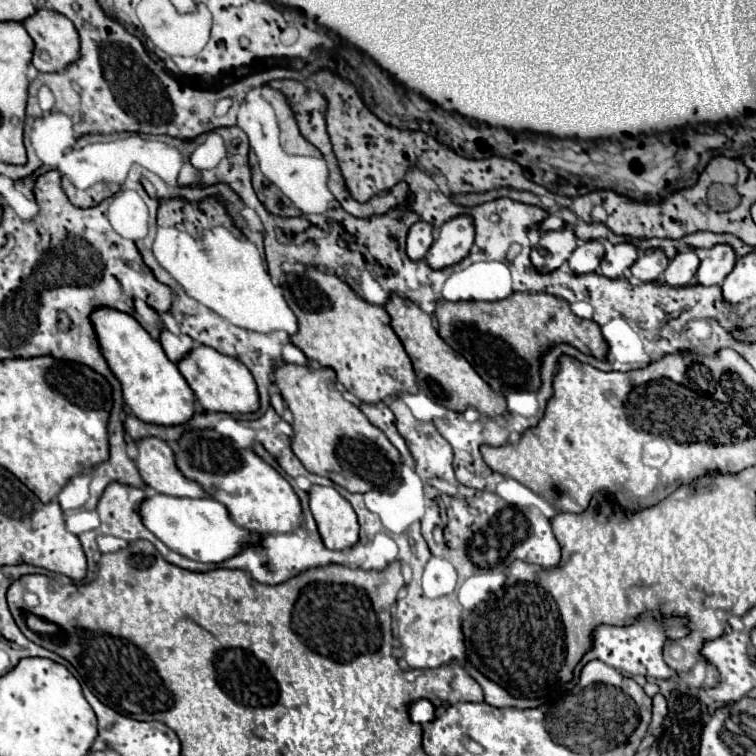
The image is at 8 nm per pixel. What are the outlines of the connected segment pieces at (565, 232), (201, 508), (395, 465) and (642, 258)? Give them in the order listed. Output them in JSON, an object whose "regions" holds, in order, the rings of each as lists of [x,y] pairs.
{"regions":[[[[569,226],[561,230],[547,230],[541,234],[541,240],[531,250],[531,262],[535,270],[547,274],[557,270],[563,262],[569,260],[571,252],[575,250],[577,236]]],[[[155,494],[139,504],[143,524],[171,550],[199,562],[223,562],[239,554],[247,542],[257,542],[259,534],[239,528],[227,508],[215,498],[177,498],[167,494]]],[[[281,364],[275,368],[275,386],[293,412],[293,440],[291,450],[301,464],[319,476],[331,472],[343,476],[343,488],[349,492],[383,490],[395,492],[401,484],[399,452],[395,446],[375,428],[363,412],[347,402],[335,388],[335,372],[331,368],[313,368],[299,364]]],[[[645,250],[631,266],[631,274],[641,282],[653,282],[661,278],[667,264],[669,264],[669,258],[665,256],[663,250]]]]}

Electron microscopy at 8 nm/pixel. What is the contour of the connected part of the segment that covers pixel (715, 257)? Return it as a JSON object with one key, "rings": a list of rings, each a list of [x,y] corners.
{"rings":[[[717,244],[709,250],[697,250],[701,266],[697,270],[697,282],[703,286],[723,284],[727,274],[733,270],[737,256],[729,244]]]}

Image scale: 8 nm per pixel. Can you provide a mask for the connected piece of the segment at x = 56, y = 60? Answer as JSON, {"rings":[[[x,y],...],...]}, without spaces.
{"rings":[[[43,6],[37,8],[39,16],[31,16],[31,20],[23,24],[35,44],[31,64],[39,72],[59,72],[77,58],[79,34],[63,14]]]}

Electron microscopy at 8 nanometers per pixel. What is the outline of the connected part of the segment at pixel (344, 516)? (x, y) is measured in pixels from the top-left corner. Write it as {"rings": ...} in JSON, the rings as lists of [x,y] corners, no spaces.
{"rings":[[[311,486],[309,506],[323,544],[331,550],[345,550],[357,544],[359,524],[351,504],[329,486]]]}

